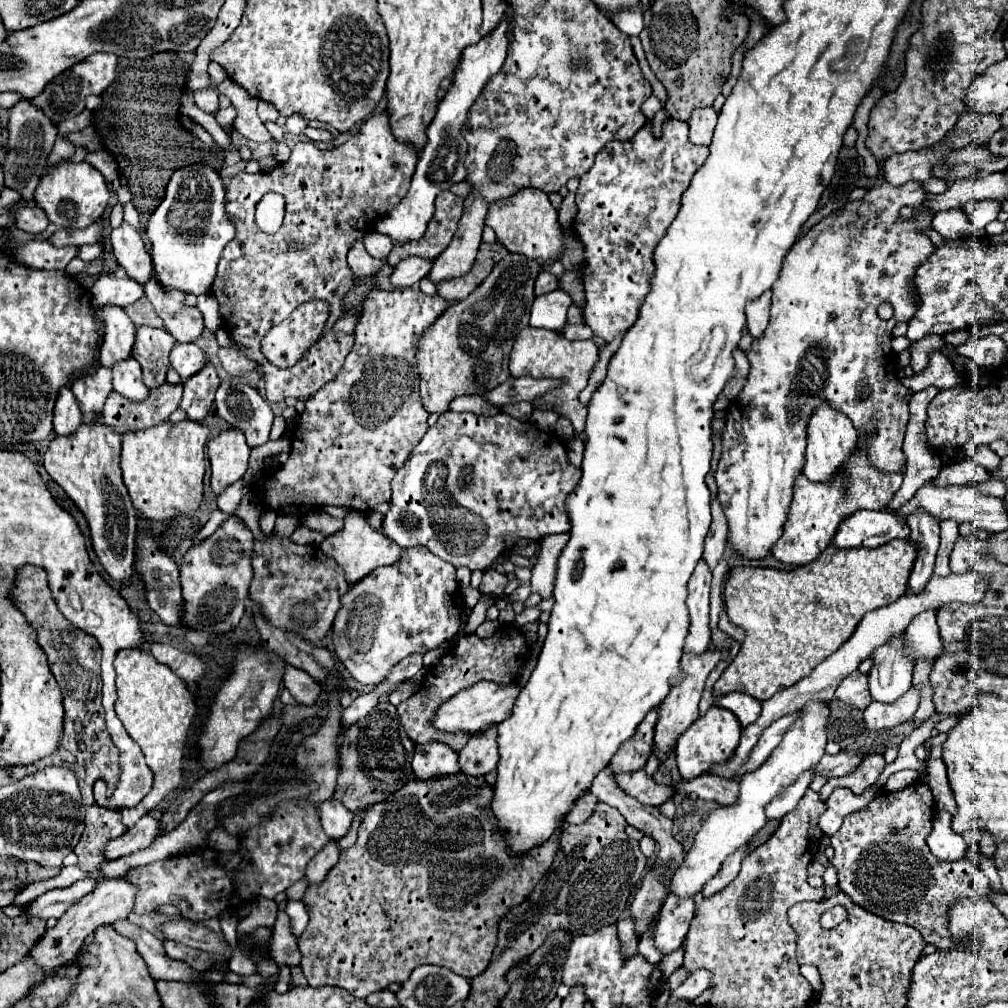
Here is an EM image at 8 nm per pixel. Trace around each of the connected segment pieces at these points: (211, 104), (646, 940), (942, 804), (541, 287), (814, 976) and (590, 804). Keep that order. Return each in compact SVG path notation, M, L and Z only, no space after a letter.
M205 87L205 89L199 89L199 91L193 93L195 105L197 105L201 111L209 113L209 115L215 115L217 109L219 109L217 97L219 97L219 89L217 89L217 87Z
M657 917L653 919L653 923L651 923L651 929L647 931L647 935L643 935L641 939L639 939L639 947L637 947L637 953L645 959L645 961L651 961L651 965L655 965L655 963L659 963L661 959L663 959L663 955L655 949L655 945L653 945L653 941L651 941L651 933L655 931L655 921L657 921Z
M925 741L923 743L925 747L925 759L929 763L929 787L933 791L933 797L935 797L935 803L939 809L947 809L949 813L955 815L955 799L951 797L951 787L949 787L949 781L947 781L947 771L945 771L945 765L941 759L933 759L931 757L931 745Z
M541 269L537 279L535 279L535 295L543 295L543 293L549 293L549 291L555 291L555 289L557 289L555 275L551 275L549 271Z
M803 965L803 967L801 967L801 973L803 973L803 977L809 981L811 987L813 988L813 994L811 996L812 999L821 990L821 979L819 979L819 971L817 971L813 965Z
M587 793L587 797L583 797L583 801L579 801L579 805L575 805L575 809L567 815L569 821L581 821L585 823L587 817L593 815L595 807L599 805L599 799L593 793Z

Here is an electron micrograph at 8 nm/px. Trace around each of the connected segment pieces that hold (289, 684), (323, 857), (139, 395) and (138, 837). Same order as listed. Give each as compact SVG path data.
M287 665L283 675L283 685L301 705L313 705L321 693L321 687L315 679L311 679L305 671Z
M329 841L327 849L323 849L321 853L317 853L317 855L311 859L311 865L307 865L307 871L305 871L307 883L309 883L309 885L321 885L321 881L327 877L329 869L337 863L337 859L339 859L337 843L335 843L335 841Z
M135 359L123 361L123 365L115 365L113 371L113 389L121 393L129 401L145 401L149 389L141 379L141 367Z
M149 815L141 817L137 821L135 827L127 829L121 837L117 839L111 839L105 849L103 849L103 857L105 859L119 859L123 855L129 855L133 851L139 851L139 849L145 849L149 847L155 837L161 833L161 825L159 825L159 819L153 819Z

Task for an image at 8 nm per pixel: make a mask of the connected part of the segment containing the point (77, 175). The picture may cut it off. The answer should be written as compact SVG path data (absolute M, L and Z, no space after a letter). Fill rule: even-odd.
M63 163L55 167L51 173L41 177L37 189L35 189L35 203L41 207L49 221L57 227L73 227L73 229L85 229L87 225L95 223L107 203L109 203L109 189L105 185L103 175L91 167L89 163Z

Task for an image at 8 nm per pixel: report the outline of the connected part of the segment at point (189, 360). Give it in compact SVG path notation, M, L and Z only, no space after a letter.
M175 345L171 351L171 367L181 375L181 379L189 379L205 367L205 353L197 345Z

